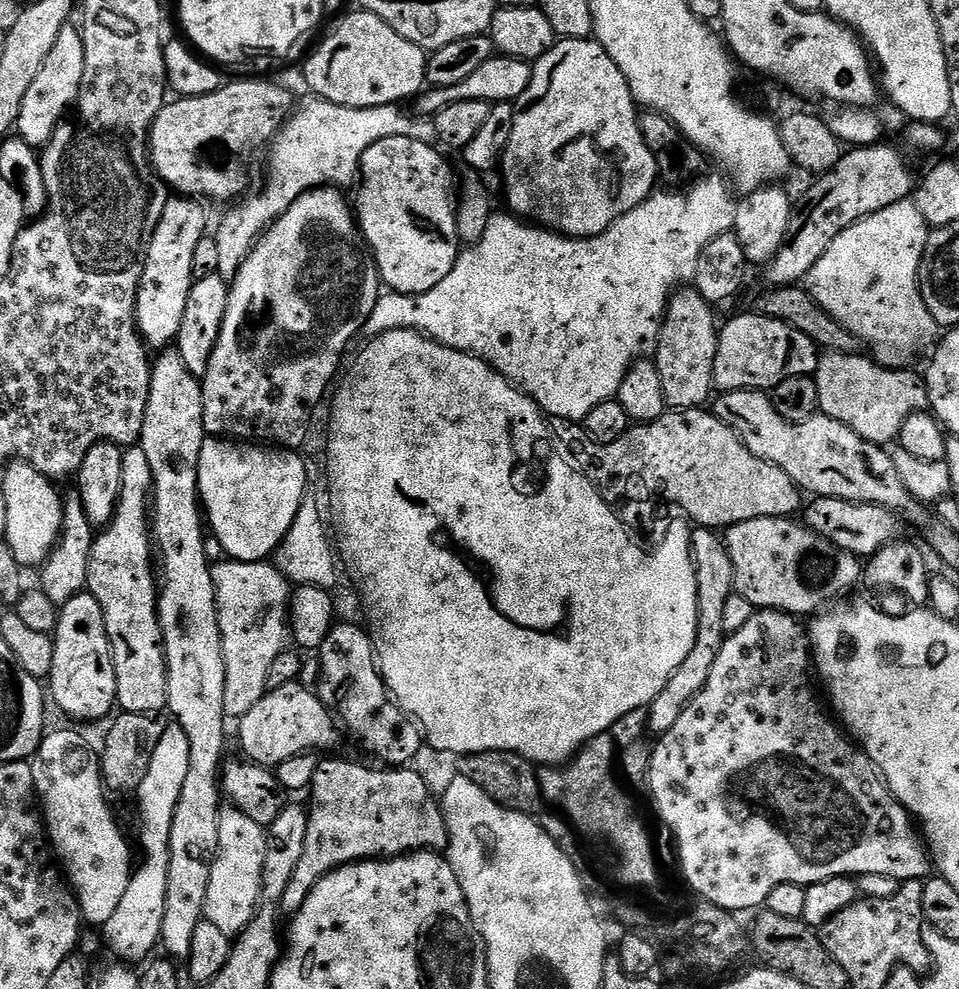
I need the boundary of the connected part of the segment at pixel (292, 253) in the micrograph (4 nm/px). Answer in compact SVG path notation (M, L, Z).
M325 186L313 188L311 192L302 194L283 212L272 225L265 230L256 245L250 250L246 262L238 270L236 279L231 281L228 290L226 318L222 322L220 337L210 358L210 366L202 378L204 389L204 430L212 438L231 438L236 442L255 442L260 446L275 446L289 450L300 450L304 447L306 434L310 431L312 411L320 404L324 391L333 387L337 379L336 371L340 368L340 360L345 359L344 351L349 339L364 330L364 323L370 318L370 310L374 310L374 302L378 302L382 291L380 271L371 251L360 234L360 226L356 223L353 209L344 201L339 187Z

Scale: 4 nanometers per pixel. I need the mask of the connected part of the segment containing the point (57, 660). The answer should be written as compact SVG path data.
M84 591L82 594L74 594L74 598L70 598L70 602L59 605L60 617L58 618L58 626L54 633L52 645L54 646L54 666L50 670L50 674L46 678L46 688L50 693L50 700L57 704L62 711L68 716L73 716L76 720L100 720L103 716L111 717L113 715L112 708L117 707L116 691L118 690L118 682L114 674L114 658L110 650L110 638L106 634L106 618L102 618L102 606L98 606L98 598L94 598L89 591Z

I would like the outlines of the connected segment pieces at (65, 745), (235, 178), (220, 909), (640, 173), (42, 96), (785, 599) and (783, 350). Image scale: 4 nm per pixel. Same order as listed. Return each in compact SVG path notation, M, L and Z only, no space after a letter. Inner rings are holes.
M64 728L49 731L31 760L34 784L38 803L46 825L46 835L55 859L62 865L62 871L76 894L80 904L80 915L88 926L103 926L110 922L114 910L118 910L122 898L126 895L126 886L130 886L134 871L132 852L128 849L128 840L122 829L112 817L112 808L108 805L106 788L103 784L101 757L99 751L76 730Z
M240 80L237 84L225 83L216 92L211 92L205 96L185 96L183 98L176 98L165 103L164 109L157 114L156 121L150 129L150 159L152 167L155 168L157 176L168 185L169 189L176 188L181 197L184 198L203 198L208 200L228 200L227 202L236 202L241 199L249 191L248 183L252 180L252 155L255 154L256 148L267 145L269 142L275 140L276 133L284 126L284 121L292 115L294 111L294 103L292 104L292 96L280 84L271 84L268 80Z
M227 805L220 811L218 846L211 860L210 882L207 883L207 898L204 917L217 926L229 938L234 938L256 916L262 900L261 878L265 868L267 831L246 814Z
M595 39L560 40L557 42L544 57L532 64L530 86L526 86L526 90L521 94L520 99L515 101L514 107L516 110L514 130L510 134L510 146L504 151L502 161L504 196L508 199L506 208L509 213L559 235L578 240L588 240L591 236L602 234L614 222L618 222L618 218L622 218L630 210L634 210L634 206L638 206L643 200L647 200L657 187L656 156L650 150L650 146L646 146L646 138L640 129L638 105L626 78L622 74L622 70L618 70L618 66L614 66L614 58L610 58L610 54L606 54L606 50L601 44L596 43Z
M70 22L62 34L58 34L54 50L50 50L42 70L38 70L38 78L34 78L30 90L26 90L26 98L22 98L22 110L15 127L19 139L25 140L31 148L37 150L43 149L50 142L54 130L65 119L64 111L80 99L80 84L84 80L85 70L86 50L80 37L80 28Z
M778 516L754 518L750 522L738 522L733 528L727 529L722 539L736 571L735 591L740 592L742 598L750 598L750 602L758 610L786 612L797 618L812 618L821 610L827 609L837 599L836 595L844 594L856 582L858 584L863 575L863 567L857 557L840 550L812 528L800 522L795 524L796 522L795 519Z
M751 314L723 321L714 362L714 385L720 392L771 390L786 378L815 377L821 353L816 344L798 330L768 316Z

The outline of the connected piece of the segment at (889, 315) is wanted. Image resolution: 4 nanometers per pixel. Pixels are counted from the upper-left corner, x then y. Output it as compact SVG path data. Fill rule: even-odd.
M909 198L903 200L894 206L890 206L886 210L878 210L878 214L870 214L866 218L862 218L857 224L851 224L847 232L838 234L838 238L834 238L834 242L830 242L826 254L822 254L822 258L818 258L818 262L814 262L814 266L806 277L807 291L811 292L814 299L822 306L822 310L826 310L835 320L839 320L840 325L850 334L854 334L857 341L864 343L865 340L865 342L872 347L872 352L870 351L871 359L881 364L883 368L891 368L893 370L907 369L909 365L911 365L908 363L910 363L923 348L929 347L928 349L931 349L941 335L941 325L937 324L936 319L930 314L930 310L926 310L926 302L920 293L920 263L922 262L924 247L928 241L929 231L930 225L922 218L915 199Z

